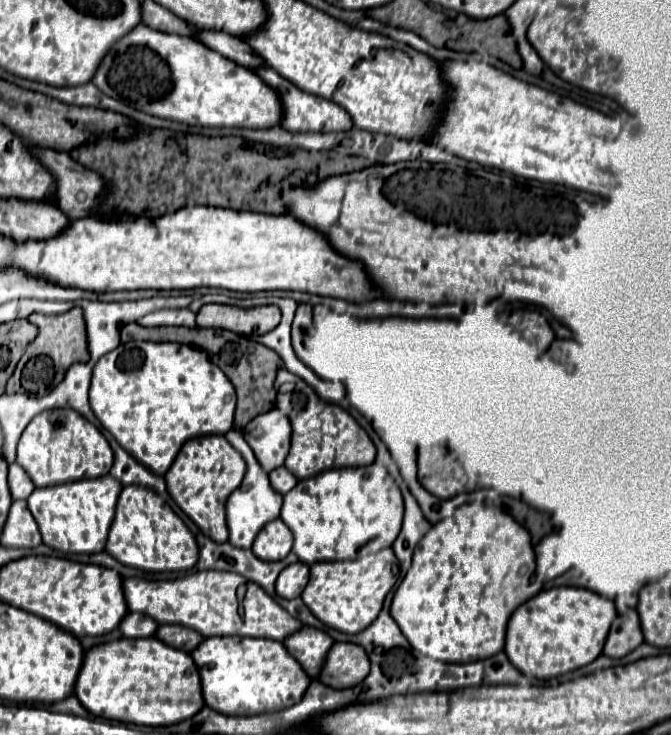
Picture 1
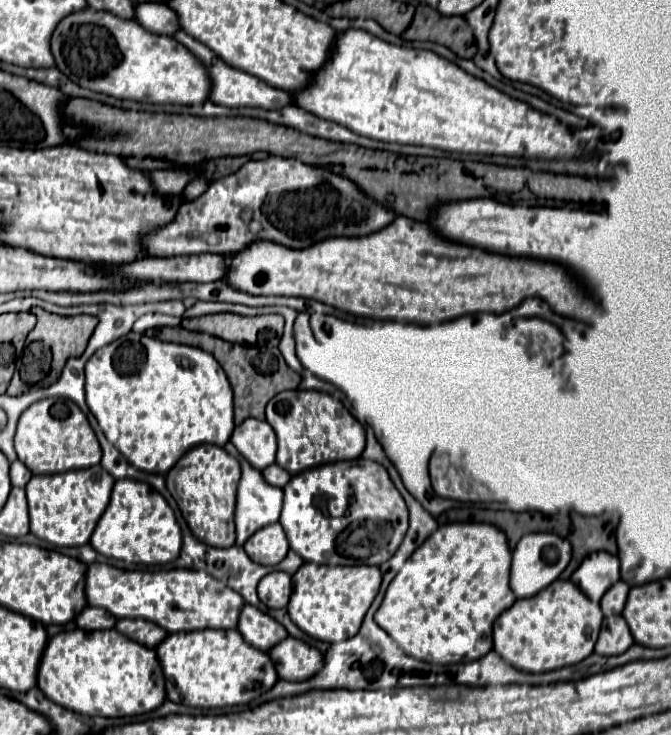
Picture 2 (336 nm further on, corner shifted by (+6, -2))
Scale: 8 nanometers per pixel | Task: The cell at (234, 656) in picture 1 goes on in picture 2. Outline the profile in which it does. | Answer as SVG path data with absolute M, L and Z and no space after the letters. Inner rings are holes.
M201 629L167 635L155 649L165 677L165 693L173 703L189 707L233 707L253 701L277 683L277 671L267 653L243 641L235 629Z

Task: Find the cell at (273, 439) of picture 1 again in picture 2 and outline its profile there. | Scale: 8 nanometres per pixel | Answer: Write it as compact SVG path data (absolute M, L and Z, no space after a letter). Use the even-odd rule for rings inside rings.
M253 417L245 419L241 425L235 427L231 443L259 471L275 463L277 439L275 431L269 427L267 421L259 421Z

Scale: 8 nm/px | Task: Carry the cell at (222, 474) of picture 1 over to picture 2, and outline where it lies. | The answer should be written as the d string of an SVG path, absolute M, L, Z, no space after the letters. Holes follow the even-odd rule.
M199 445L193 447L171 467L167 473L167 489L177 501L187 525L193 535L205 545L213 547L233 547L235 545L235 491L239 483L239 461L231 457L223 447Z

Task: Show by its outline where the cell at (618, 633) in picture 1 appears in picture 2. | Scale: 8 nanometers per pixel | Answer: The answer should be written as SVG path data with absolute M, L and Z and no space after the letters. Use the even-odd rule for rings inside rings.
M621 615L605 617L601 625L599 639L595 643L595 653L599 655L621 655L633 645L633 635Z

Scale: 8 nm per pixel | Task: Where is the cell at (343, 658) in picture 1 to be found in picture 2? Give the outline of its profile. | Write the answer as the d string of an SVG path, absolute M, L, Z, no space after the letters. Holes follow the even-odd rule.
M295 637L279 641L279 645L269 649L269 657L279 673L279 679L285 681L305 681L323 665L321 653Z

